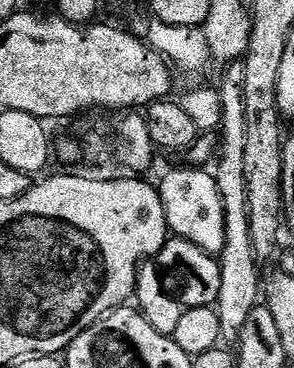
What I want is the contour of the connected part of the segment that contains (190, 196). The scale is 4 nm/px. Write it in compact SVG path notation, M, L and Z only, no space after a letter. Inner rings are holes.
M181 165L168 171L162 182L157 183L170 234L196 244L196 248L204 248L204 252L221 255L224 248L224 204L220 200L220 188L209 169Z

